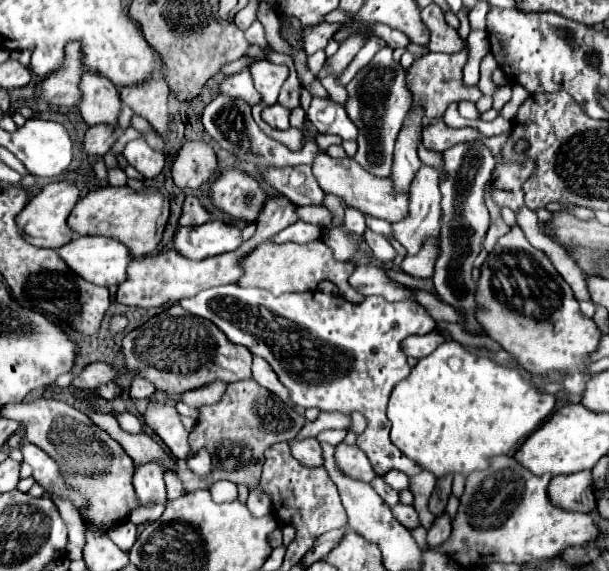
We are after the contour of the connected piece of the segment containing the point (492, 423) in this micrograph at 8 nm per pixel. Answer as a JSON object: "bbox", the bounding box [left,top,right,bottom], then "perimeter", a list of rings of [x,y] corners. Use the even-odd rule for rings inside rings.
{"bbox":[387,341,555,477],"perimeter":[[[447,341],[437,347],[435,353],[423,357],[411,369],[409,377],[395,385],[387,407],[387,417],[393,425],[391,441],[401,449],[403,455],[419,463],[419,467],[431,471],[435,477],[455,473],[467,477],[473,471],[487,469],[493,457],[513,453],[523,439],[543,425],[553,407],[555,395],[537,393],[535,387],[523,381],[517,371],[505,369],[491,359],[471,355],[457,341]]]}

